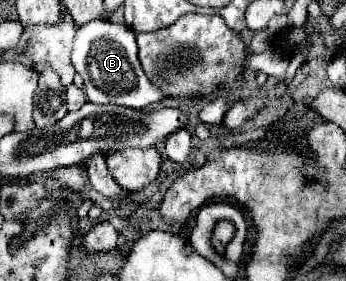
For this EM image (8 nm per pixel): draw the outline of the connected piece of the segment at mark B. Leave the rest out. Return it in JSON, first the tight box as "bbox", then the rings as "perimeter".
{"bbox":[72,20,164,108],"perimeter":[[[92,20],[76,30],[72,66],[84,78],[84,92],[94,104],[120,104],[128,108],[146,108],[164,98],[158,86],[150,84],[140,60],[136,34],[122,24],[108,20]]]}

